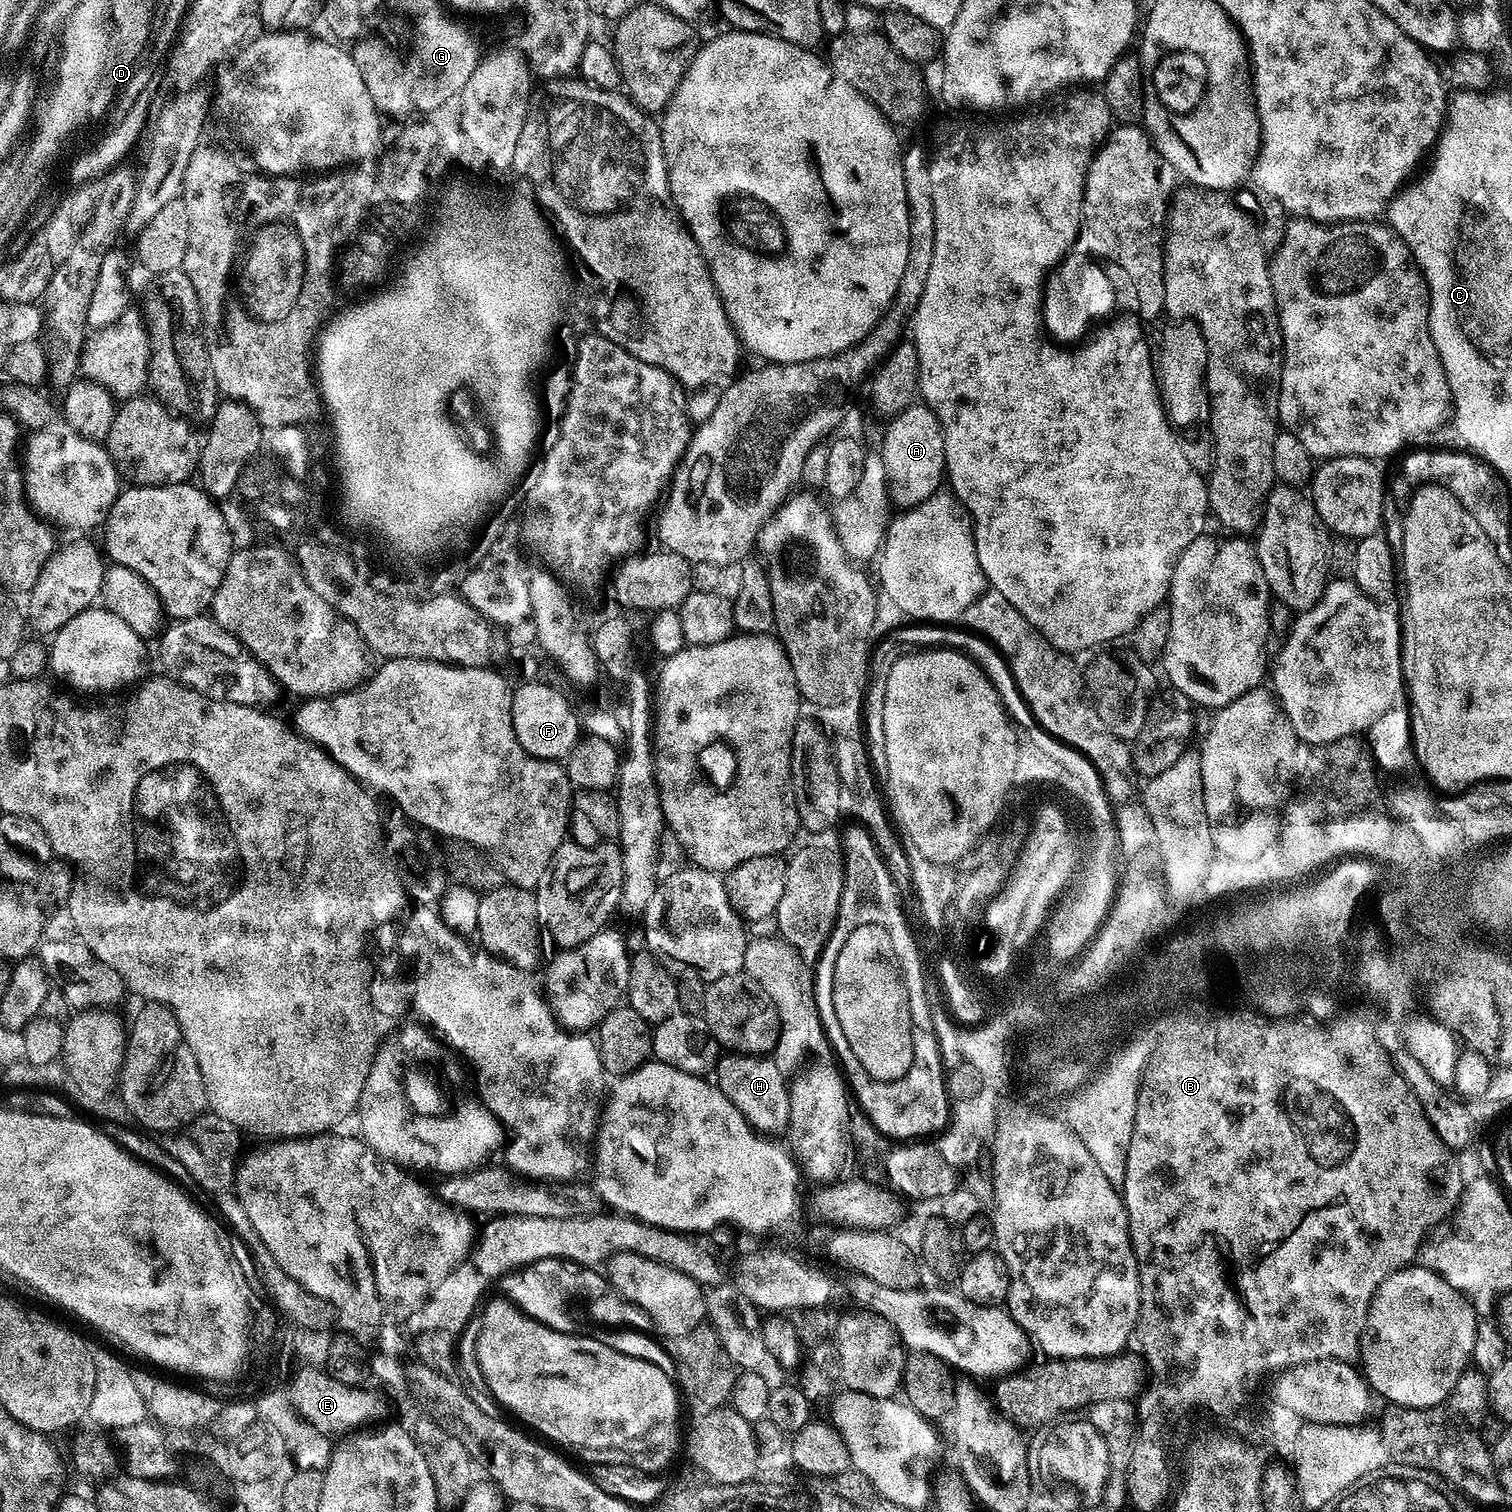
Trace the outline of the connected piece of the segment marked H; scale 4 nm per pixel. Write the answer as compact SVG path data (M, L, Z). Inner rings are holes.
M724 1054L716 1061L714 1083L717 1088L742 1110L746 1122L761 1134L783 1133L788 1126L790 1114L790 1084L778 1070L776 1063L767 1055Z

